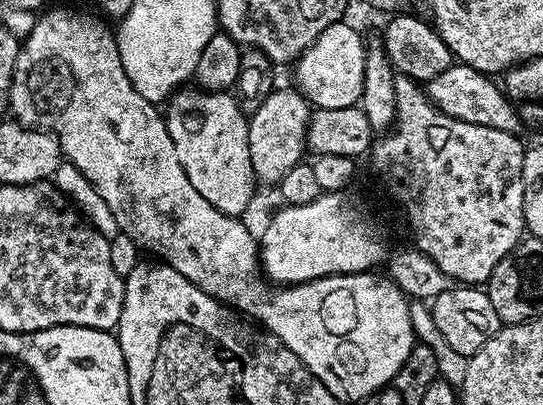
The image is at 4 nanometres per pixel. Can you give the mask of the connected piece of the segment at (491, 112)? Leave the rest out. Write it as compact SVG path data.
M453 64L446 72L438 72L426 83L428 99L446 116L462 120L466 124L478 124L486 128L498 128L511 134L519 131L522 119L507 94L496 86L489 75L463 64Z

